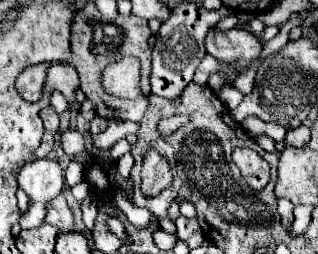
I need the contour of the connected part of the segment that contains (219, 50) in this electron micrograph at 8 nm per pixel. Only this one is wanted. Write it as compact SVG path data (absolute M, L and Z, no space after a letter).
M213 27L205 37L205 49L221 63L239 63L245 69L251 61L259 59L263 43L247 29L229 29L221 31Z

